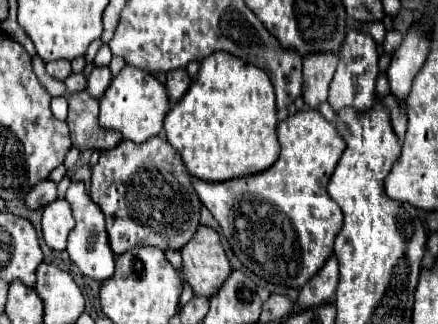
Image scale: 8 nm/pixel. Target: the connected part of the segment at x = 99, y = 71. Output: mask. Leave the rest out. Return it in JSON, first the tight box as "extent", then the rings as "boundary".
{"extent":[88,66,112,98],"boundary":[[[98,66],[92,70],[92,74],[88,76],[88,94],[94,98],[102,98],[102,94],[106,92],[106,88],[110,86],[112,74],[108,66]]]}

